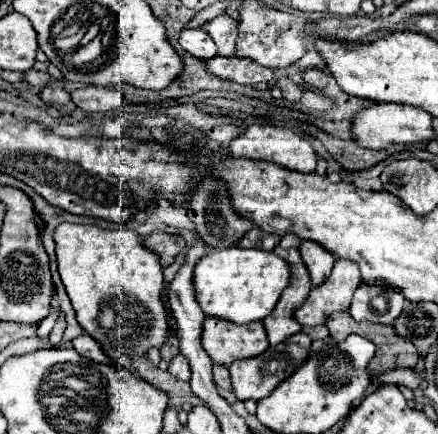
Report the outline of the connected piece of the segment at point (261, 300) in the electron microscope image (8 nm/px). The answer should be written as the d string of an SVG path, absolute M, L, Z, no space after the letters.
M227 248L227 250L213 250L205 254L195 270L193 270L193 286L195 286L195 298L205 312L205 316L229 320L233 324L245 324L253 320L263 320L269 316L281 296L281 292L289 286L289 266L285 260L275 256L273 252L261 252L257 248Z

